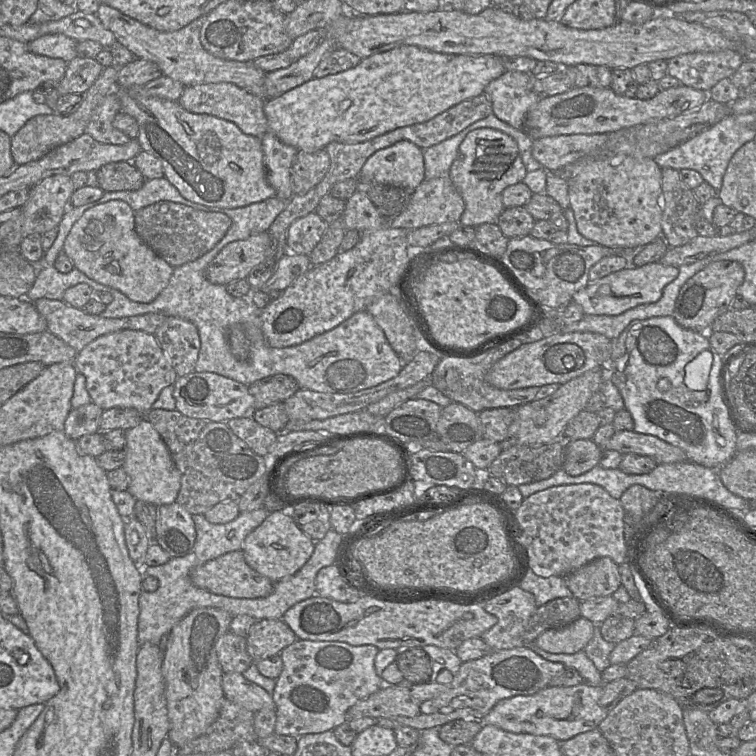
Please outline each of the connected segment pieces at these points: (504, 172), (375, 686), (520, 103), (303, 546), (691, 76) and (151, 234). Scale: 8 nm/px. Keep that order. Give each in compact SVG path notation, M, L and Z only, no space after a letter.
M478 128L464 138L450 168L450 178L465 202L465 210L459 220L461 225L477 226L496 224L505 209L502 194L505 188L523 182L526 167L516 141L509 135L492 128Z
M298 639L280 652L283 669L271 693L276 706L275 733L288 736L333 731L347 720L347 711L358 701L383 687L375 671L374 661L379 649L374 645L352 646L341 641L312 641Z
M505 71L484 89L492 103L493 114L515 129L523 129L526 115L540 97L532 88L532 75Z
M285 506L281 511L270 512L263 523L250 532L243 542L242 551L247 564L273 582L300 570L315 548L315 541L295 524L289 513L290 508Z
M734 50L681 54L667 61L667 74L679 80L683 86L708 92L720 80L730 78L743 61L742 54Z
M158 201L135 212L139 237L173 268L202 257L225 236L231 219L223 212L196 210L184 204Z

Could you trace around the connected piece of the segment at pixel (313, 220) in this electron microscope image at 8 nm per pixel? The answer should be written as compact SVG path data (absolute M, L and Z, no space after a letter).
M316 212L296 219L288 229L288 251L310 255L328 226L329 223L324 221Z

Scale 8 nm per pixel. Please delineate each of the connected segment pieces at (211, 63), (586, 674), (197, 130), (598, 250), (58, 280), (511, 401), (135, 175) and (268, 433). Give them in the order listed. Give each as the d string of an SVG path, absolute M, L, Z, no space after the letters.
M101 3L96 16L103 26L113 32L118 42L126 46L135 56L156 63L162 74L176 80L184 87L208 83L232 83L257 97L267 100L266 73L253 61L234 61L210 54L202 45L200 31L206 16L202 16L184 28L174 32L161 32Z
M535 642L524 643L522 647L531 649L540 657L548 661L560 662L564 664L565 667L576 669L583 678L583 682L586 682L592 686L603 686L604 684L601 672L597 670L594 663L587 657L583 650L574 654L554 654L542 650L535 644Z
M119 89L119 98L121 102L121 111L133 117L138 124L138 135L136 140L139 142L141 149L161 161L164 177L180 192L180 194L187 200L212 207L220 208L238 208L250 205L252 203L261 202L268 198L276 196L275 189L268 183L266 177L266 169L264 165L264 155L261 145L260 137L250 136L243 133L240 128L225 119L218 118L209 114L195 114L184 109L178 102L164 100L156 97L145 97L132 92L129 89Z
M527 235L509 239L507 249L501 259L526 287L529 294L545 309L558 309L570 304L573 295L589 284L591 267L603 257L621 255L632 263L632 257L635 257L642 248L577 246L568 242L555 244L550 240Z
M44 266L39 269L25 299L32 303L39 299L63 300L65 291L80 283L88 284L97 292L112 292L111 287L94 281L75 267L68 273L61 273L54 266Z
M537 326L513 340L473 358L440 358L433 373L431 374L431 384L445 396L450 398L452 402L462 404L476 413L493 408L516 408L536 399L542 399L553 394L560 385L553 383L540 387L503 390L490 385L486 381L486 373L497 361L517 349L520 345L536 342L544 337L545 336L541 329Z
M131 161L112 162L97 170L98 186L105 192L135 191L146 178Z
M251 415L226 422L232 432L256 454L267 457L277 440L277 433L257 423Z

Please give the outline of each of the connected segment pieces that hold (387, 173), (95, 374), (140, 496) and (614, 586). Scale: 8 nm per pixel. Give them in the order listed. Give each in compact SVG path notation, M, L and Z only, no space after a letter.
M398 141L372 154L359 178L412 192L425 179L423 151L411 141Z
M123 329L99 336L77 353L74 365L86 378L92 402L103 410L133 408L146 414L162 389L174 385L178 378L154 334L139 330Z
M147 420L125 431L126 446L123 468L128 476L128 491L135 499L156 506L176 502L181 487L181 475L160 434Z
M609 557L596 558L564 579L573 597L579 601L612 595L621 586L619 565Z

